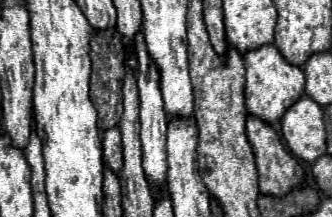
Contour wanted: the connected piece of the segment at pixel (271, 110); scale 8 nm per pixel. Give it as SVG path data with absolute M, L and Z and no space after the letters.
M262 45L258 49L244 53L244 65L246 65L246 109L248 113L262 117L262 121L274 125L282 119L282 113L298 101L298 97L304 93L304 71L292 63L288 63L280 51L274 45Z

